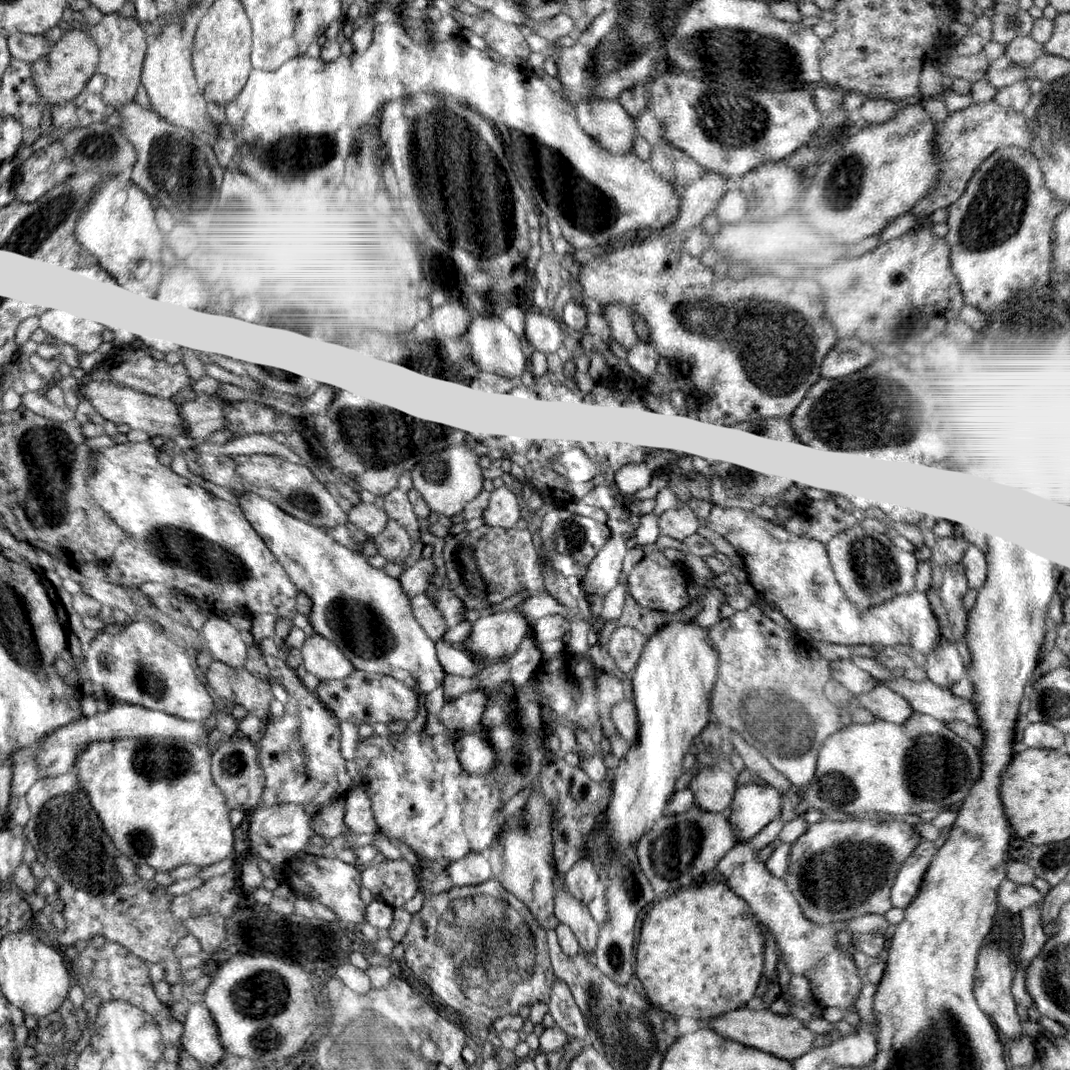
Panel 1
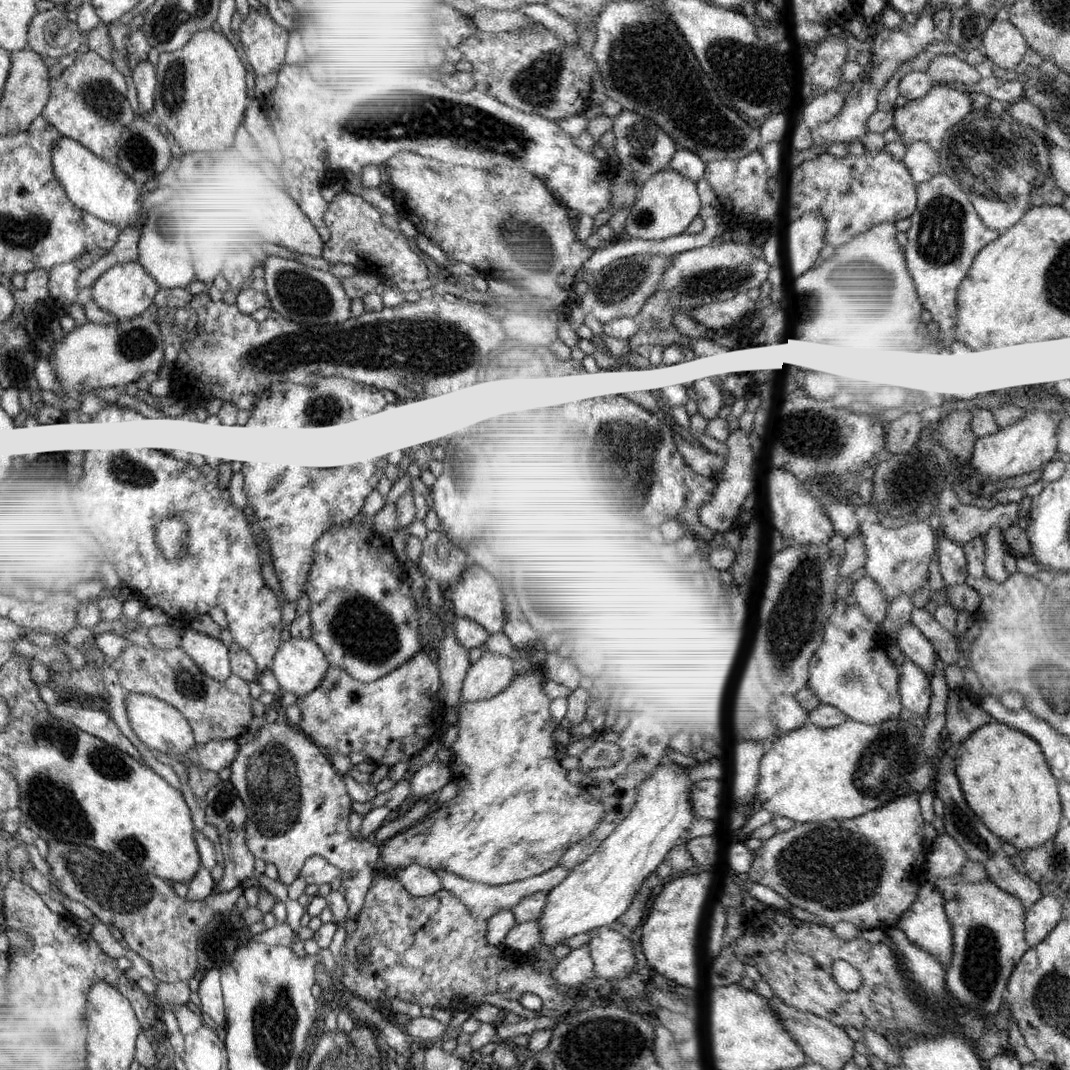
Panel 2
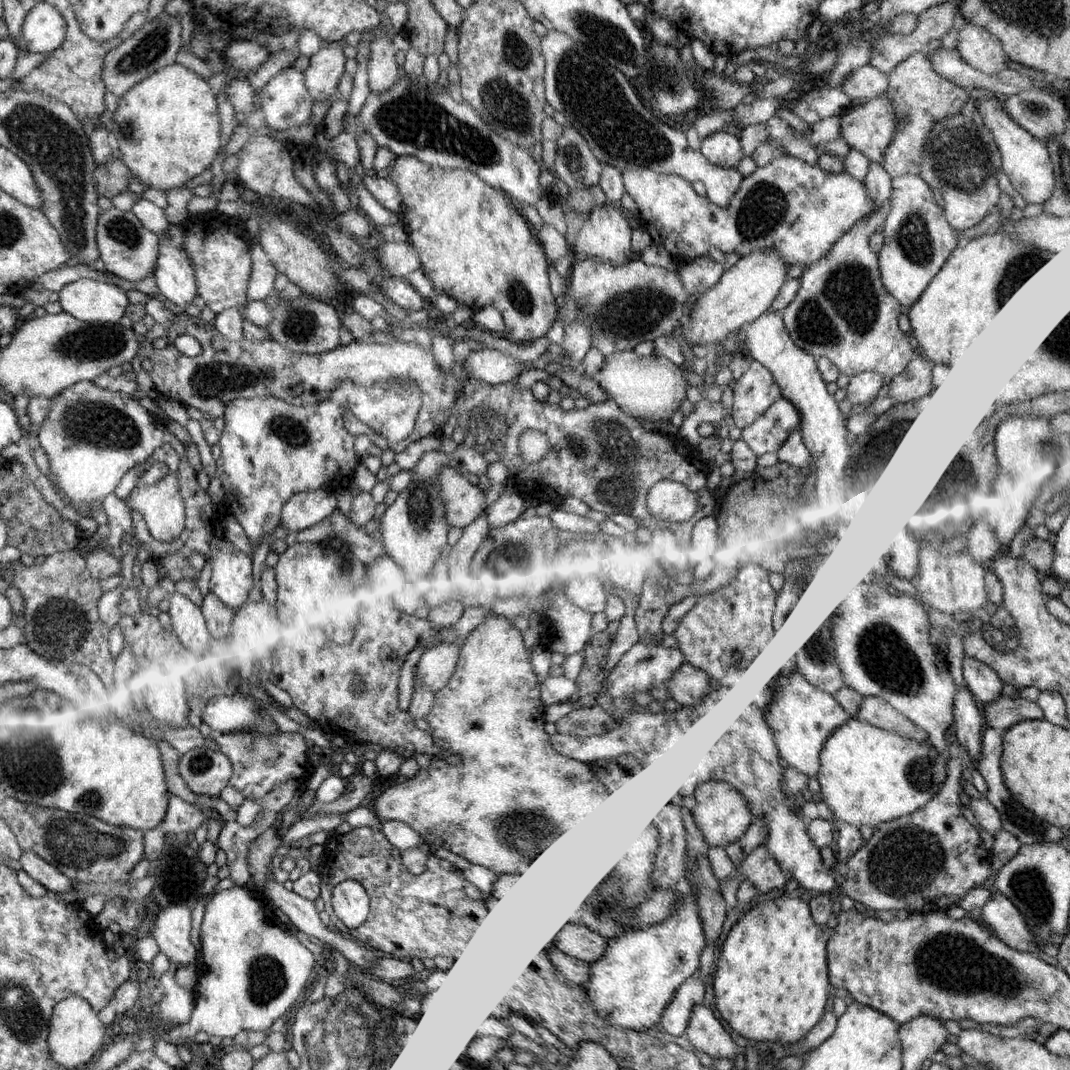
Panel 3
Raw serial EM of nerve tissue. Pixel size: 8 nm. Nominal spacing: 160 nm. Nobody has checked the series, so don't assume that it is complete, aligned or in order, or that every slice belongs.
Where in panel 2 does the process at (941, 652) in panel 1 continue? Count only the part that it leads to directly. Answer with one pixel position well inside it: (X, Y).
(916, 695)

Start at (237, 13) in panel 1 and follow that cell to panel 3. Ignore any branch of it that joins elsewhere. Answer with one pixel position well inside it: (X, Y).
(165, 127)

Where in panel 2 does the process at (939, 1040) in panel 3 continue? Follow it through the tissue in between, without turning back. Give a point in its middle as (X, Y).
(827, 1044)

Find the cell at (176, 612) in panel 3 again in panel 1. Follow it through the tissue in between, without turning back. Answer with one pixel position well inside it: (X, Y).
(225, 643)

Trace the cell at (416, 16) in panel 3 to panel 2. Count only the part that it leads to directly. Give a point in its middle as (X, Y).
(450, 28)

